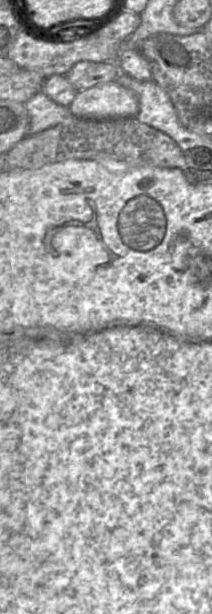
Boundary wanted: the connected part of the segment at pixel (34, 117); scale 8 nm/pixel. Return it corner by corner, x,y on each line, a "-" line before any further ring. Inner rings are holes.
43,91
36,93
25,106
29,115
27,135
40,133
75,117
69,107
55,103

